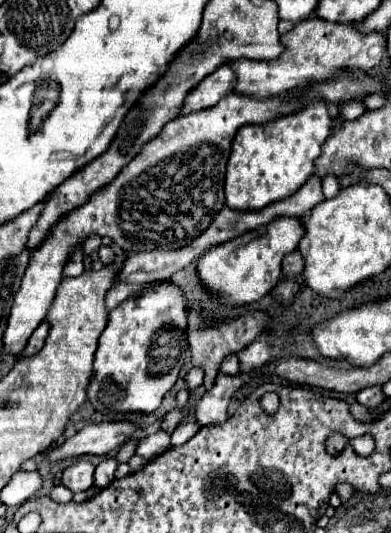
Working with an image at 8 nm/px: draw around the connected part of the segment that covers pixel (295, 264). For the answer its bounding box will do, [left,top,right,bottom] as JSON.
[282,250,304,278]

